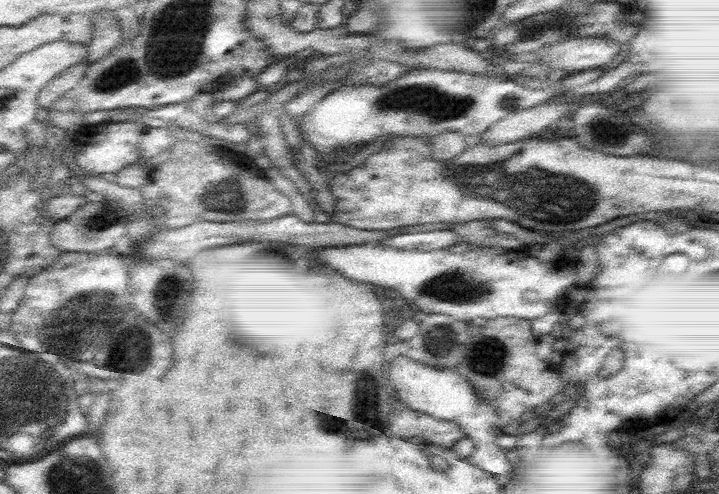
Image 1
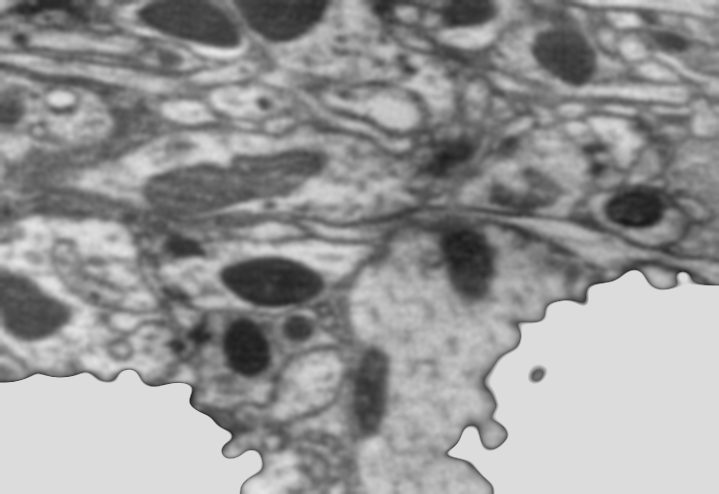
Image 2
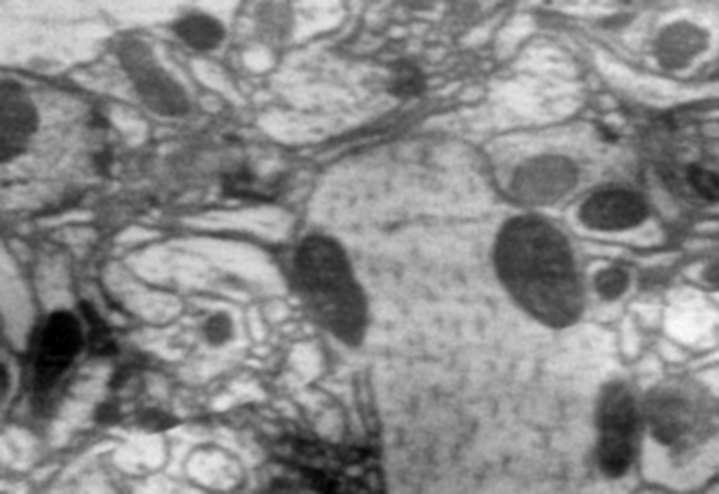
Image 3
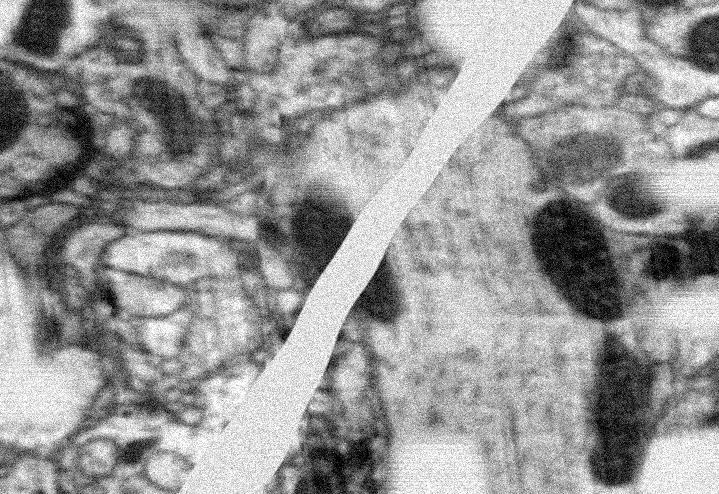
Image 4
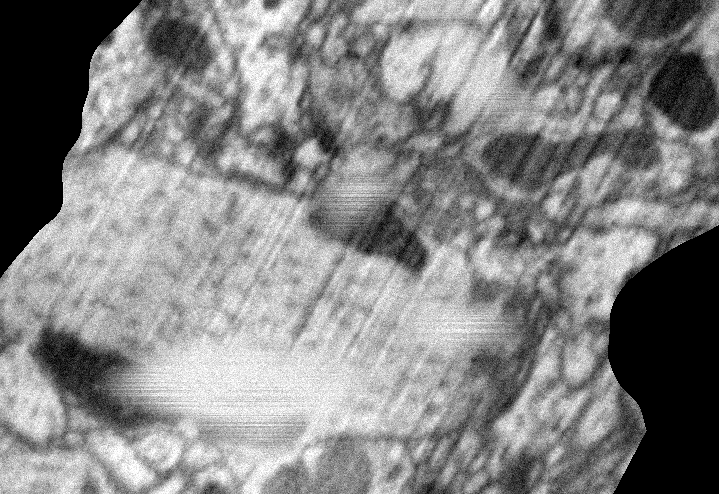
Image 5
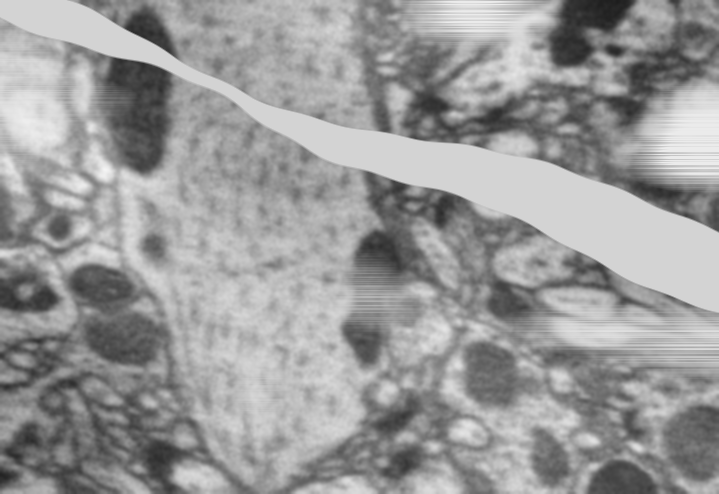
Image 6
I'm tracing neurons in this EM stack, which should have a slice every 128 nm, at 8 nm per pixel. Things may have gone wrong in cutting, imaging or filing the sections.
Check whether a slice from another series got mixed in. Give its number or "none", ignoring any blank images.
none

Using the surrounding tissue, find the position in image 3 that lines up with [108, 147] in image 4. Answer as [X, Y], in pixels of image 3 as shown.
[113, 153]

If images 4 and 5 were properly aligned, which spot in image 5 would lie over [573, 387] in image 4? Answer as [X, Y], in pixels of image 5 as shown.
[146, 351]

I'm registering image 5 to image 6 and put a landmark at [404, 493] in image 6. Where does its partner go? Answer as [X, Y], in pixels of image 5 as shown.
[593, 280]

